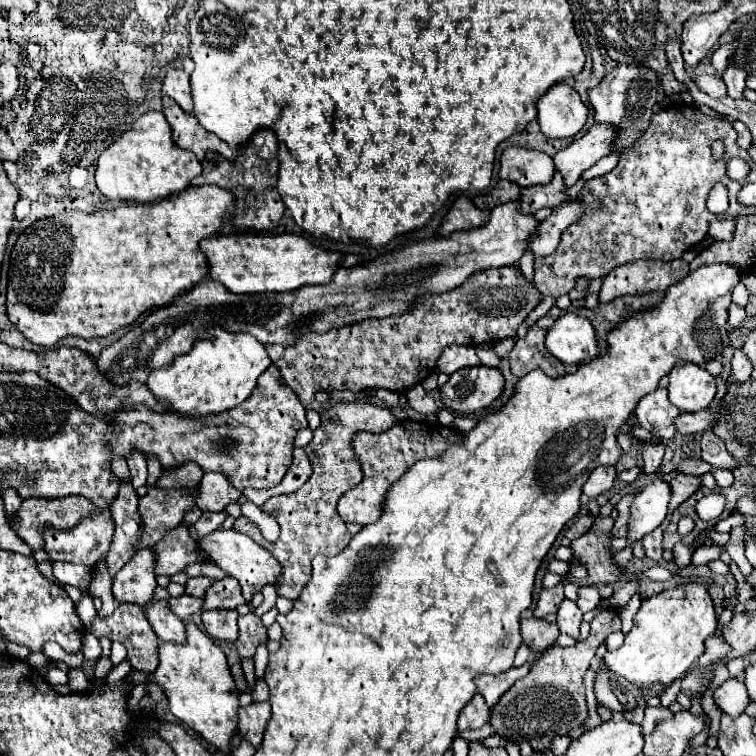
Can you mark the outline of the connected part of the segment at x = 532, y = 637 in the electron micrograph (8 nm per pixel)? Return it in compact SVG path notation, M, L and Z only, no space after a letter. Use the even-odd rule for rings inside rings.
M531 617L531 619L521 621L521 635L523 635L523 643L529 647L529 651L539 653L557 641L559 629L555 623L547 623L543 619Z

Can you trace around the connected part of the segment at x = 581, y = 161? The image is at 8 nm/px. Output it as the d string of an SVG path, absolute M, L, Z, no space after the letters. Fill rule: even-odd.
M595 123L581 139L559 151L553 161L555 167L563 173L565 185L575 185L583 171L593 167L599 159L607 157L611 153L615 137L619 137L619 131L613 125Z

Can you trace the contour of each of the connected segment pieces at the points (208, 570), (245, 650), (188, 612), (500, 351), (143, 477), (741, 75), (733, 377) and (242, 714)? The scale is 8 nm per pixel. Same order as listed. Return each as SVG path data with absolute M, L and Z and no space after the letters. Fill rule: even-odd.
M197 549L197 561L187 565L187 569L183 569L189 577L209 577L209 579L223 579L227 573L223 573L219 569L219 565L215 565L211 561L211 557L203 551L203 549Z
M253 613L239 617L239 629L241 633L239 633L239 639L235 641L237 653L241 659L253 659L257 647L267 641L267 629L261 623L261 619Z
M181 595L181 597L169 597L167 601L169 609L181 619L181 621L187 621L193 613L201 611L203 607L203 599L197 599L197 597L191 597L191 595Z
M512 337L493 343L493 349L495 349L495 353L497 353L497 357L499 357L501 361L503 361L503 359L507 359L507 356L512 351L516 340L517 339L515 337Z
M135 453L135 457L127 459L127 465L131 469L131 485L135 485L135 489L143 487L147 481L147 461L143 461L143 457Z
M729 57L727 59L727 69L723 73L723 81L727 85L727 95L729 97L743 97L745 77L747 77L747 73L741 67L737 67L735 63L731 63L731 57Z
M737 349L735 355L733 355L733 359L731 359L731 373L729 373L729 379L727 379L727 387L745 383L749 379L751 371L753 371L753 367L747 365L747 359L743 357L743 351Z
M269 701L241 707L239 709L239 735L257 749L263 741L263 731L265 731L269 717L271 717Z

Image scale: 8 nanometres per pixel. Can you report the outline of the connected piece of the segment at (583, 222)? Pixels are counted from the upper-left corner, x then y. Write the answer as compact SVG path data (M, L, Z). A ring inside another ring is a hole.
M675 103L675 105L663 107L659 113L651 117L651 123L645 135L641 135L641 139L635 141L635 145L627 153L621 155L619 165L613 171L601 177L593 177L591 181L585 183L583 191L579 193L579 199L585 207L583 217L563 231L561 241L551 255L535 259L537 289L543 295L561 297L561 295L567 295L569 289L573 289L577 277L587 277L587 279L605 277L611 269L625 265L629 261L637 261L637 259L665 259L665 261L681 259L681 255L689 247L705 239L711 221L745 213L745 205L737 201L741 183L731 181L725 175L725 167L731 157L743 157L747 163L751 161L749 153L737 147L737 133L731 127L731 123L723 119L713 119L701 113L695 105ZM715 141L723 141L725 145L725 153L721 159L715 159L711 153L711 145ZM715 183L723 183L729 191L729 209L721 215L711 215L705 207L709 191Z

